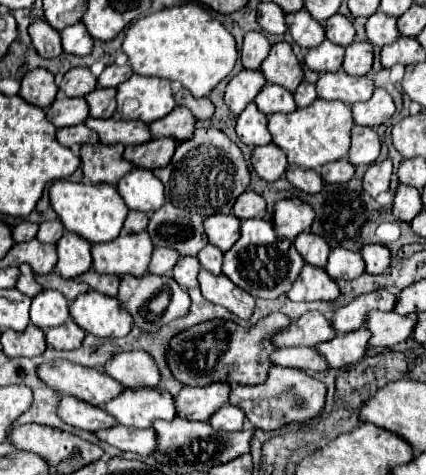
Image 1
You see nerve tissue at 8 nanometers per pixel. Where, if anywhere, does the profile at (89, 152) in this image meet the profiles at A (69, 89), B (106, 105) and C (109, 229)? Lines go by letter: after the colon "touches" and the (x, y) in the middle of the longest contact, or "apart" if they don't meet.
A: apart
B: apart
C: touches (100, 183)

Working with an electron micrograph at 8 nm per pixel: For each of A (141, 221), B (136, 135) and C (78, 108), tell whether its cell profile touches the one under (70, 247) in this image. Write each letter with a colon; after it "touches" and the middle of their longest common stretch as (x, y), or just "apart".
A: apart
B: apart
C: apart

